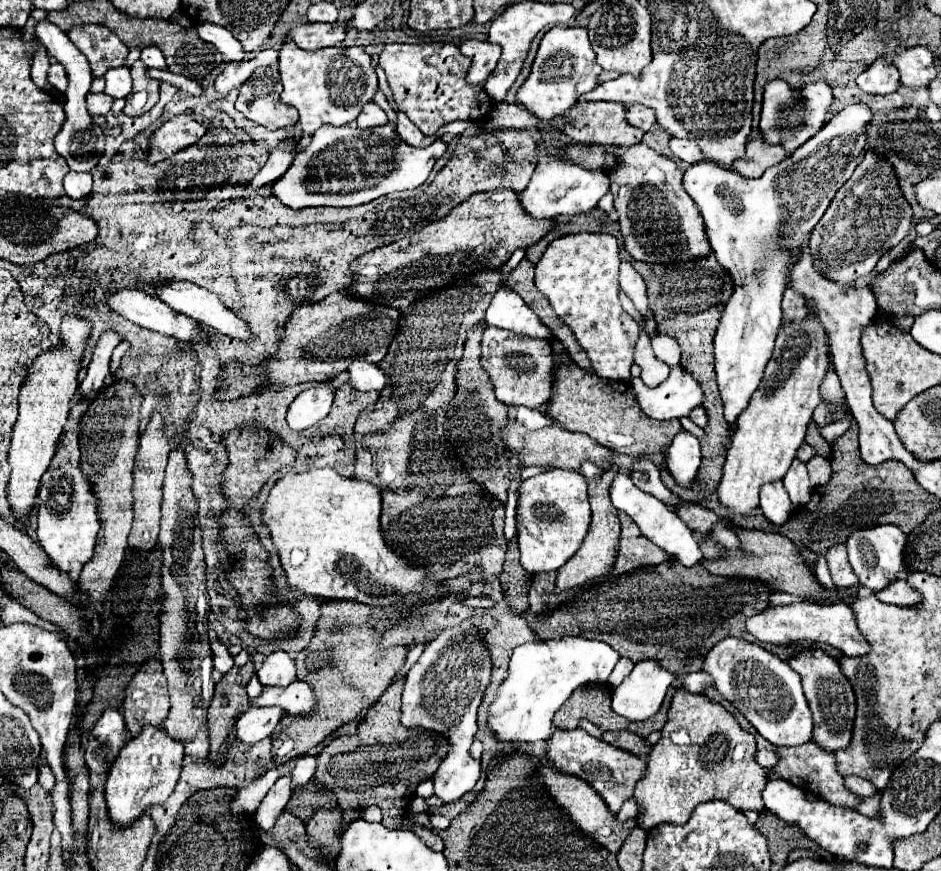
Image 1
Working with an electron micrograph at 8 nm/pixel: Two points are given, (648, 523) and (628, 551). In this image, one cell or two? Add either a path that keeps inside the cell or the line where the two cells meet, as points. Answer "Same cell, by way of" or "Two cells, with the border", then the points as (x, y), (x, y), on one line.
Two cells, with the border (618, 512), (629, 515), (639, 526), (641, 533), (651, 543), (666, 551), (670, 558)

